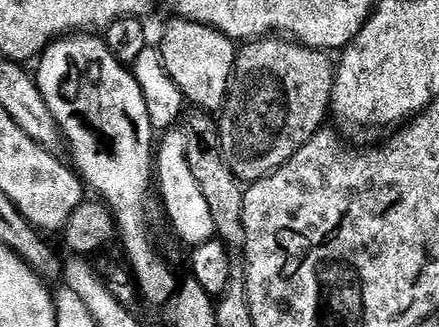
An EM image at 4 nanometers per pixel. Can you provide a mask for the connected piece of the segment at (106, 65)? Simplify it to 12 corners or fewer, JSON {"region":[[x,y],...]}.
{"region":[[104,38],[58,39],[38,88],[112,211],[140,294],[179,279],[153,244],[155,130]]}

